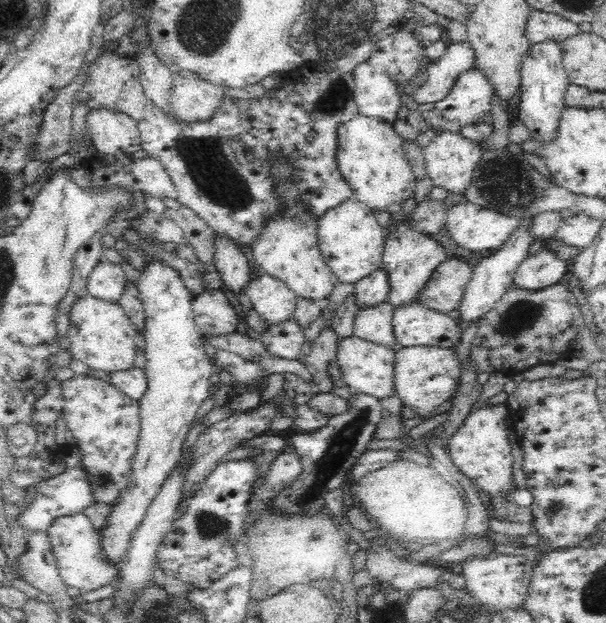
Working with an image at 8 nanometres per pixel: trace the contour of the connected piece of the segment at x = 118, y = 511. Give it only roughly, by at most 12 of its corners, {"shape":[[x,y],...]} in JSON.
{"shape":[[179,272],[137,285],[148,387],[133,484],[98,532],[107,563],[182,462],[215,371]]}

